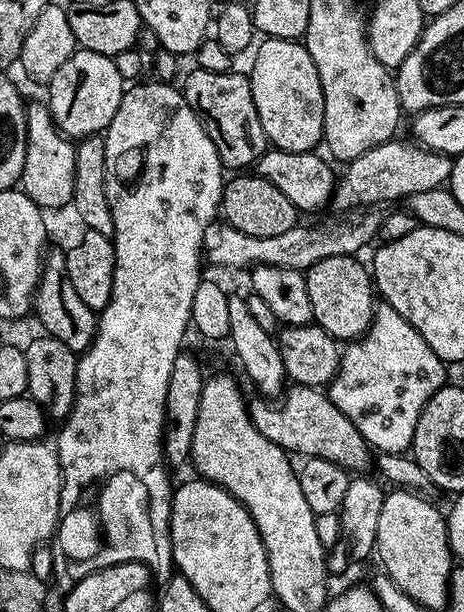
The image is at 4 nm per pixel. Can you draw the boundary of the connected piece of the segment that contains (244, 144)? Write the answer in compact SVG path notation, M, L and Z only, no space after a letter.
M193 69L193 72L185 79L183 86L185 100L191 105L191 109L199 117L203 129L207 129L207 137L215 141L215 149L219 153L222 164L226 168L249 169L256 164L257 158L267 150L267 140L263 133L263 125L259 125L259 113L255 113L255 97L251 97L251 85L248 74L237 72L237 69L230 69L223 73L211 73L200 69Z

